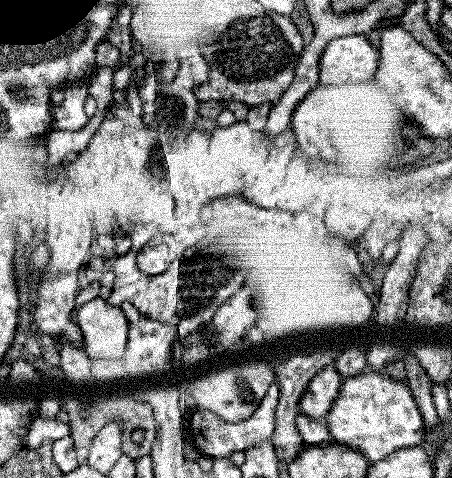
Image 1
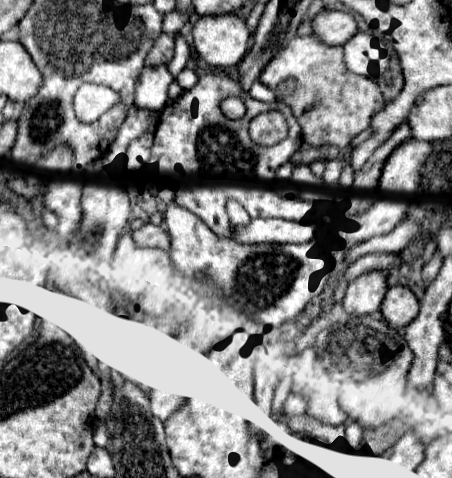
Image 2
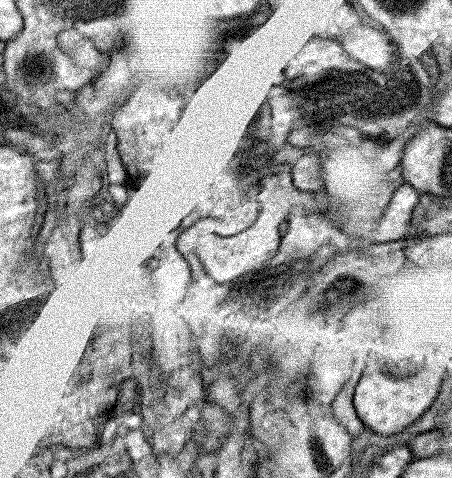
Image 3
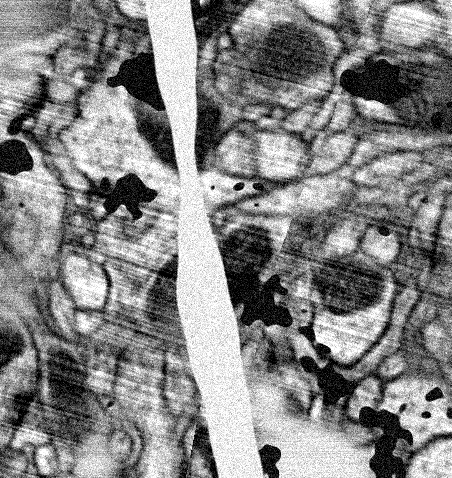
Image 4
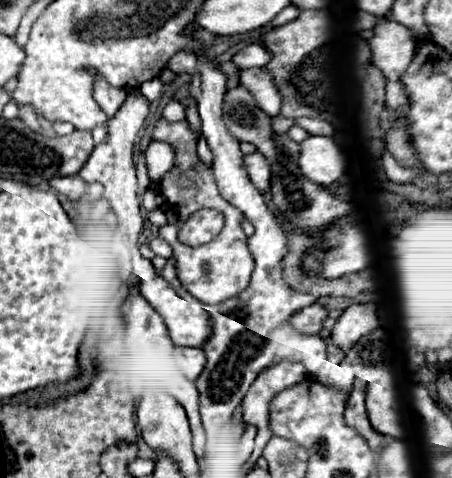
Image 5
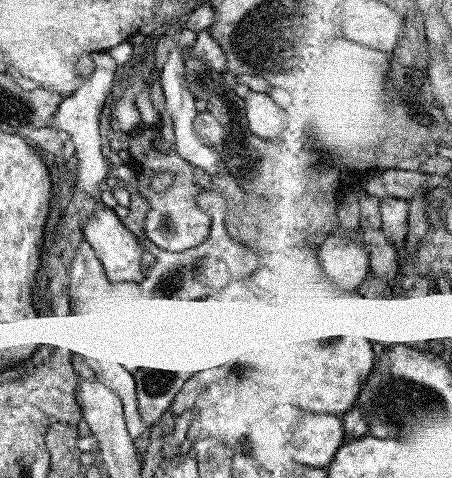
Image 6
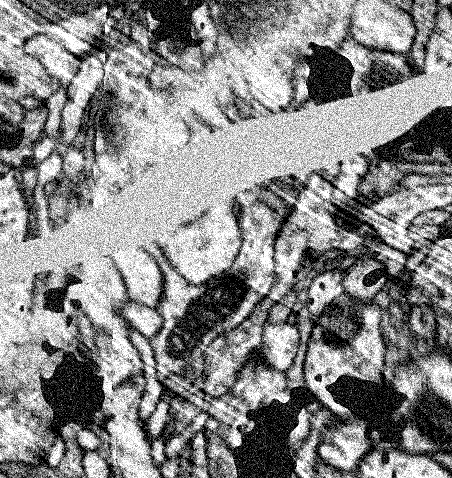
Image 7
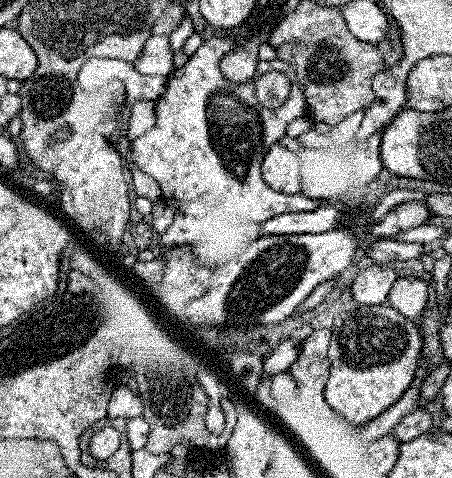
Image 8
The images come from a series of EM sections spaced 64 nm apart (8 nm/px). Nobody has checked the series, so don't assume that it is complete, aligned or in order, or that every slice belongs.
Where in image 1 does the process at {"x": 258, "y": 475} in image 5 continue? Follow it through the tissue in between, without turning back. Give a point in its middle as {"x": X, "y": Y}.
{"x": 212, "y": 437}

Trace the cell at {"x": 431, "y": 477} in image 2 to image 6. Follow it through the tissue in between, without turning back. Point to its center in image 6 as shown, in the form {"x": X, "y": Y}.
{"x": 376, "y": 472}

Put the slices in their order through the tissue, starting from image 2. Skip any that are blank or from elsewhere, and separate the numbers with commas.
2, 8, 4, 1, 3, 7, 5, 6

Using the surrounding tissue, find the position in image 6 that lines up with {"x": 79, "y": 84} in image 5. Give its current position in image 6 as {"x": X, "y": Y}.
{"x": 48, "y": 47}

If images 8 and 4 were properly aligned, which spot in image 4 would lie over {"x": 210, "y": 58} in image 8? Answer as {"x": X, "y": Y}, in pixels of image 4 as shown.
{"x": 129, "y": 51}

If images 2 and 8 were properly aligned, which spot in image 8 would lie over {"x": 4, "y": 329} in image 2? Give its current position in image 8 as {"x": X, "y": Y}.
{"x": 21, "y": 283}

